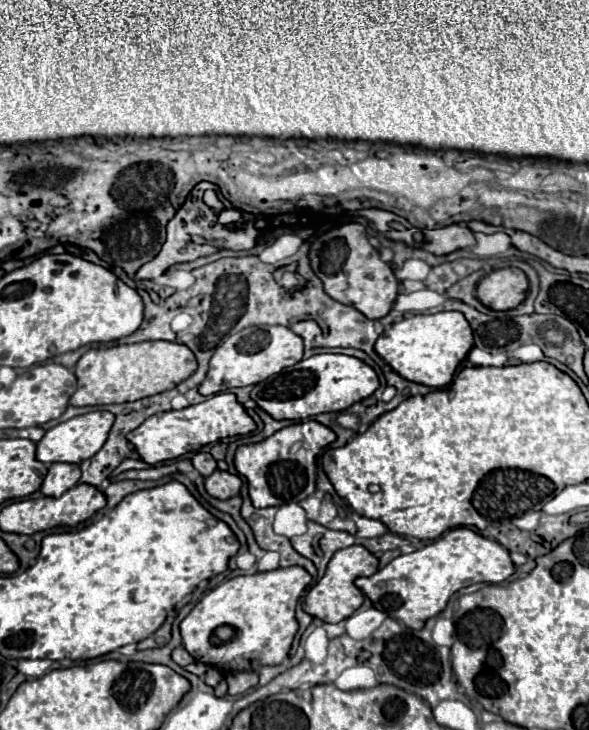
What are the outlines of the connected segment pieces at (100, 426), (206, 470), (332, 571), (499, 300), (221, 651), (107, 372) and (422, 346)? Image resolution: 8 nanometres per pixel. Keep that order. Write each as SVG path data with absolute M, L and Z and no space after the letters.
M94 410L94 412L82 414L82 416L74 416L66 422L60 422L54 428L50 428L44 434L44 438L36 444L38 446L36 448L36 458L40 462L46 462L46 464L52 464L52 462L80 464L80 462L92 458L104 446L112 424L114 424L114 414L110 414L106 410Z
M206 452L194 454L192 464L194 464L194 468L196 468L204 478L208 478L208 476L216 470L216 460L214 460L210 454L206 454Z
M350 546L344 550L338 550L332 560L328 562L324 578L310 588L304 600L304 612L312 618L318 618L322 622L342 622L350 618L364 602L362 592L354 586L354 580L360 576L372 576L378 570L378 558L370 554L364 546Z
M502 268L480 280L476 296L492 310L512 310L520 306L528 292L528 278L518 268Z
M276 568L270 572L256 572L252 576L236 576L228 582L220 584L218 588L210 590L194 608L192 612L180 622L182 646L190 652L196 662L204 662L208 666L218 668L220 672L258 672L262 666L276 666L282 664L290 652L292 640L298 632L298 622L294 618L294 610L298 598L310 584L312 576L300 568Z
M138 342L126 346L88 350L76 364L78 388L70 398L72 406L106 406L134 402L176 388L196 372L194 352L178 342Z
M460 312L410 314L376 340L374 350L406 380L430 388L444 388L452 382L456 368L472 348L472 328Z

